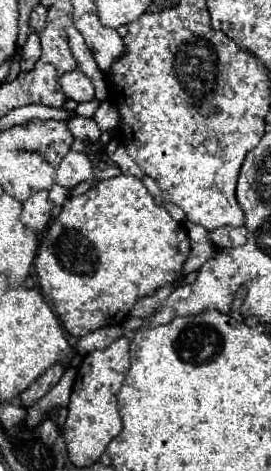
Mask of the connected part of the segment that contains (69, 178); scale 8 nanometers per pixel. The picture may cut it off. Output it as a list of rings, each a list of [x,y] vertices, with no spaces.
[[[68,151],[62,163],[56,167],[56,183],[62,187],[76,187],[80,181],[90,179],[92,175],[92,159],[86,153]]]

